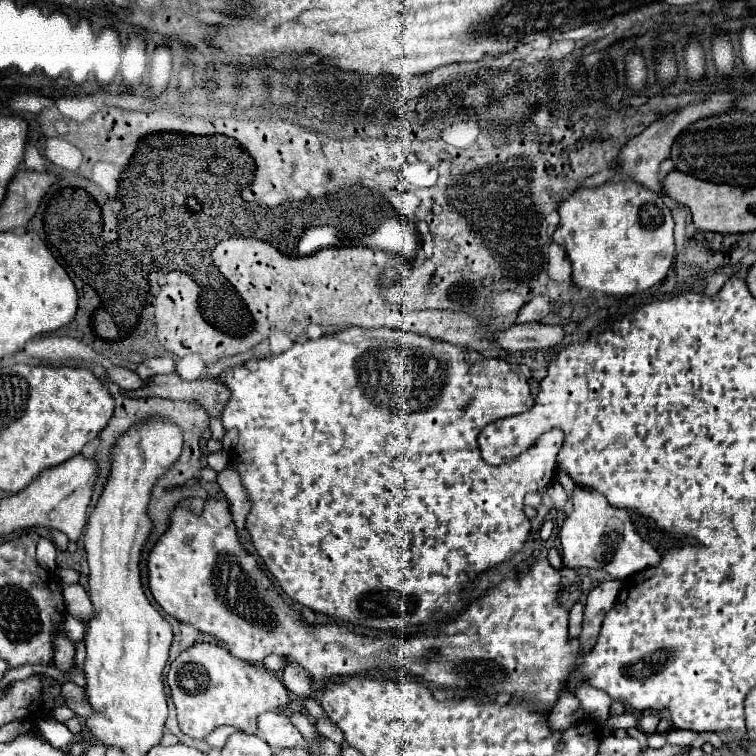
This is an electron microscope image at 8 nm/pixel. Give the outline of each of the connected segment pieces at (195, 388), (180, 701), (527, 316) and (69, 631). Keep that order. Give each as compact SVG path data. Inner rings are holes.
M176 373L168 375L156 375L154 379L148 381L146 387L132 391L128 395L138 395L138 397L164 397L164 399L174 399L174 401L188 401L188 403L198 403L200 407L206 409L212 425L212 437L222 439L224 437L224 427L220 421L222 409L226 407L230 399L230 391L224 387L220 377L204 377L198 381L184 381Z
M196 643L182 651L170 665L168 685L182 733L198 739L208 737L216 727L222 725L232 725L248 735L254 735L258 715L266 711L286 715L284 709L290 703L288 689L274 673L236 659L224 647L214 643Z
M538 295L538 297L534 297L530 303L526 303L520 309L516 323L532 323L532 321L538 321L544 315L548 315L550 311L552 311L552 301L546 295Z
M66 615L64 633L66 633L74 643L78 643L78 641L84 639L84 623L80 623L80 619L74 617L74 615Z

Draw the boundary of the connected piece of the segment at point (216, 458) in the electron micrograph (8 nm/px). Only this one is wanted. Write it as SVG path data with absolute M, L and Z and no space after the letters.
M222 449L222 451L216 451L216 453L210 453L208 455L208 465L216 471L216 473L220 473L224 467L226 467L226 451Z

